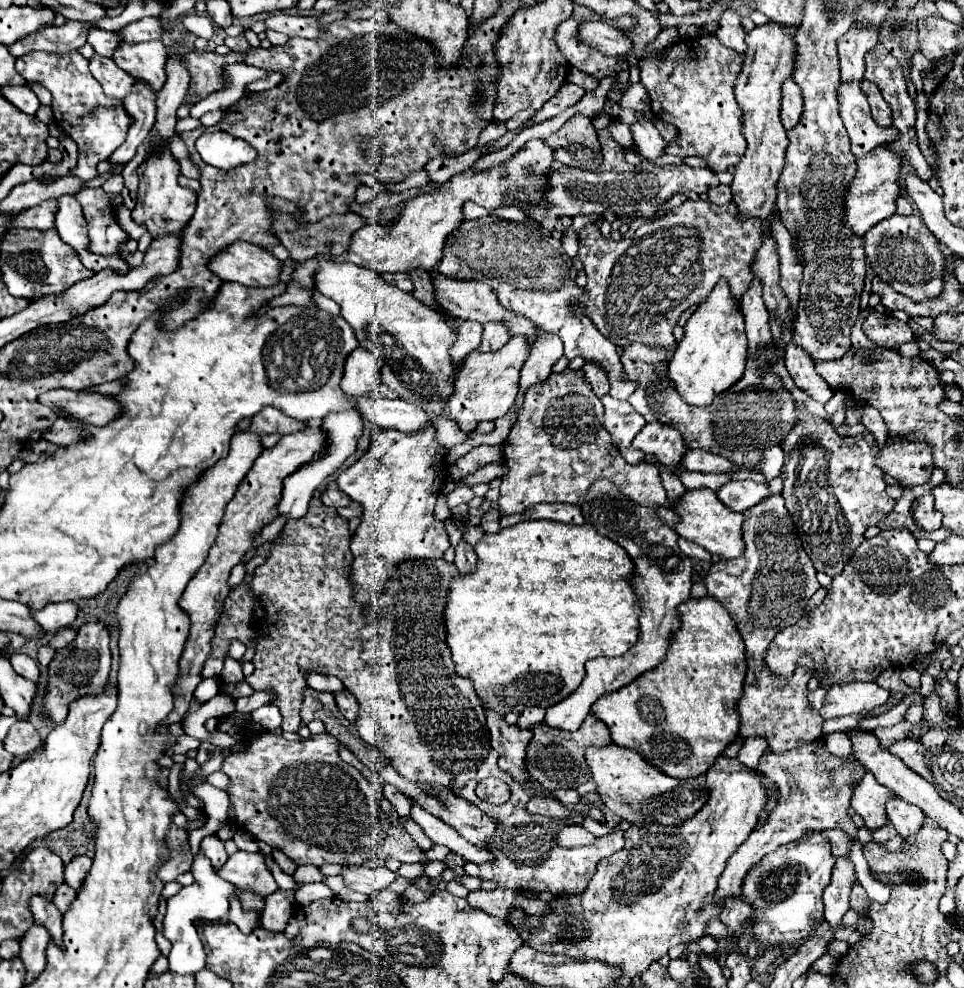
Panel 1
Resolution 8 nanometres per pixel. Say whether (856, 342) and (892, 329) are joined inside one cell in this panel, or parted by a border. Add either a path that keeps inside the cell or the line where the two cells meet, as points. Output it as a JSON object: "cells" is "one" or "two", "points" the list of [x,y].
{"cells":"two","points":[[873,311],[866,316],[863,330],[868,338],[878,343],[881,347]]}

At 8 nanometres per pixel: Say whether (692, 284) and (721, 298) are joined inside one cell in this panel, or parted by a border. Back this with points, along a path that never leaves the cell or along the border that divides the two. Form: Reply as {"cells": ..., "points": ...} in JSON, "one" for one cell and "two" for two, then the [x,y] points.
{"cells":"two","points":[[698,306],[708,299],[708,296],[721,279],[727,280],[730,292],[734,295],[734,298],[740,301]]}

